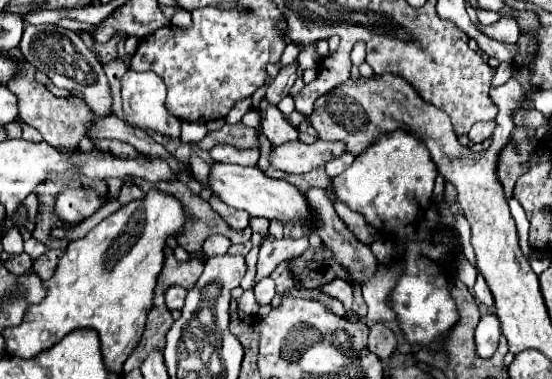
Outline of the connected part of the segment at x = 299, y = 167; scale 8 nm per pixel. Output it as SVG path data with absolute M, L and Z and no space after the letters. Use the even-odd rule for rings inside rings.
M290 141L280 147L274 147L270 153L270 165L278 171L284 171L288 175L308 173L314 167L320 167L328 163L330 159L342 155L346 149L342 143L330 143L330 141L314 141L312 145Z

